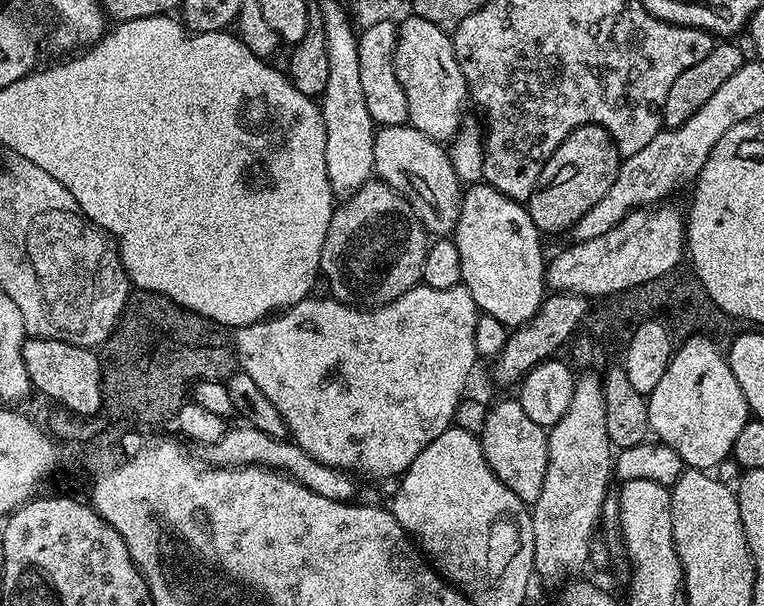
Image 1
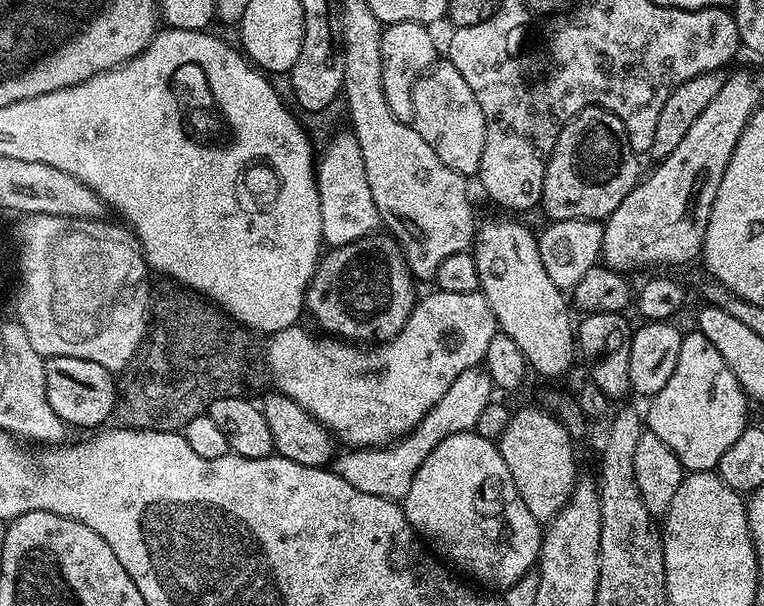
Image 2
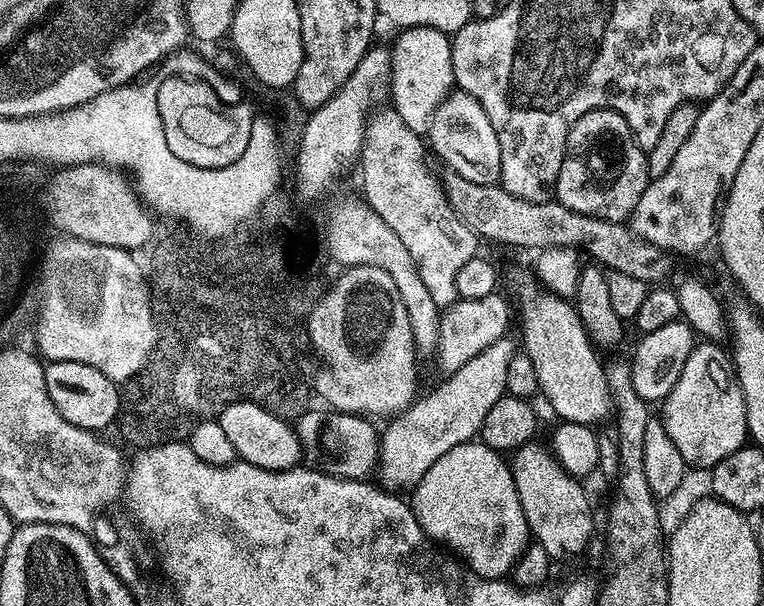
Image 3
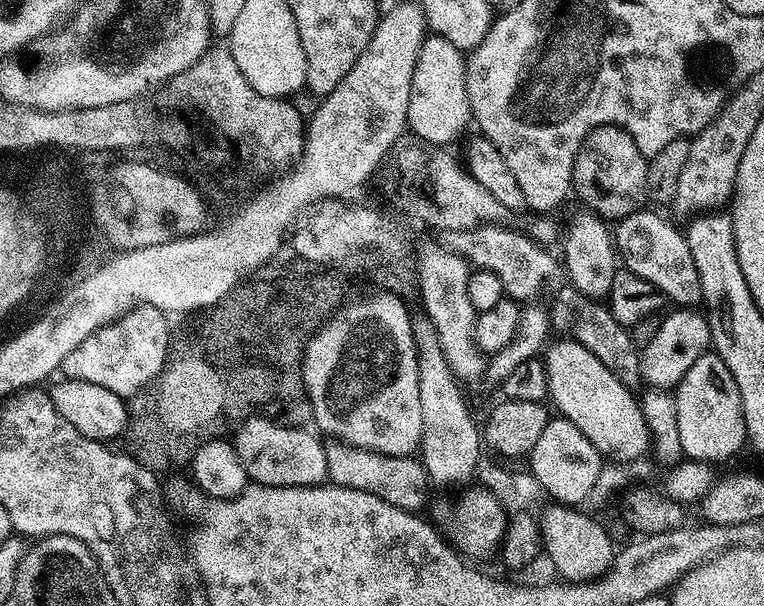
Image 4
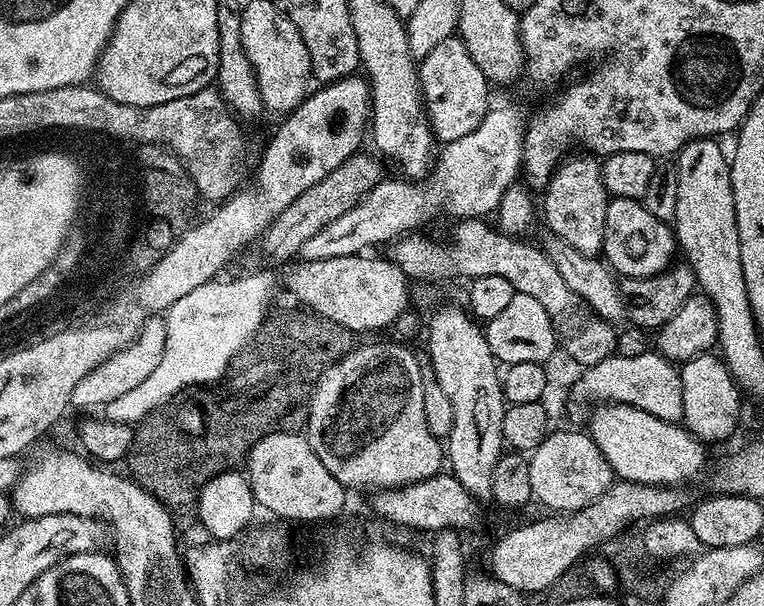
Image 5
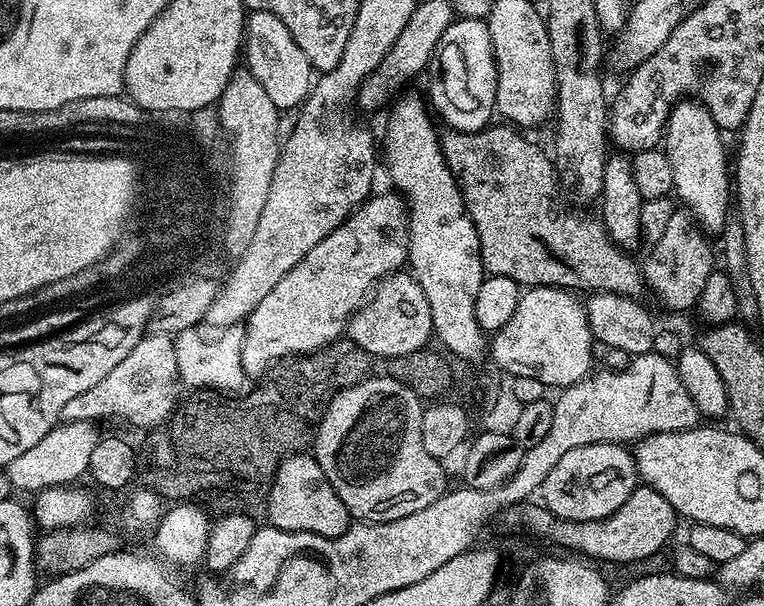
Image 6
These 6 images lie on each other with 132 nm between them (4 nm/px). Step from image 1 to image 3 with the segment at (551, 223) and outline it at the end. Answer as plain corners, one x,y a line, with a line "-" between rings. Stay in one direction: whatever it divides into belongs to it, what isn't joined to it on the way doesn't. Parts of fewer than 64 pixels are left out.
609,108
582,114
570,130
564,154
562,170
558,170
556,179
555,199
578,214
610,222
627,221
650,181
648,157
632,137
626,118

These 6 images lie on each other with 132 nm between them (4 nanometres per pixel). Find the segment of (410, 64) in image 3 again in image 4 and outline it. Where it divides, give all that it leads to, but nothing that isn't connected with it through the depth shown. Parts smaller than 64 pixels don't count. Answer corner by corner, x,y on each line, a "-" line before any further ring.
435,34
424,37
422,50
418,50
418,62
414,66
414,82
410,82
408,103
408,128
411,135
426,142
448,146
464,132
467,124
473,123
472,107
466,90
465,53

